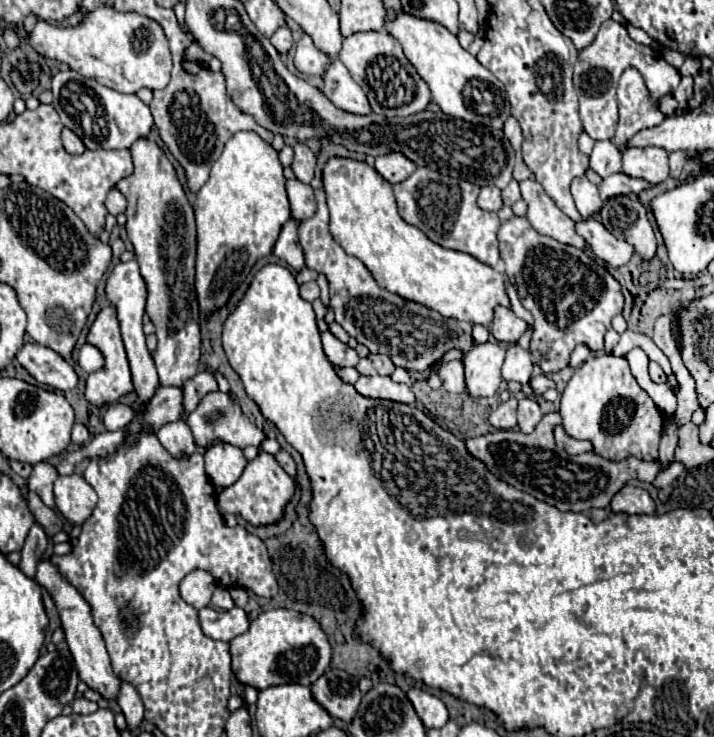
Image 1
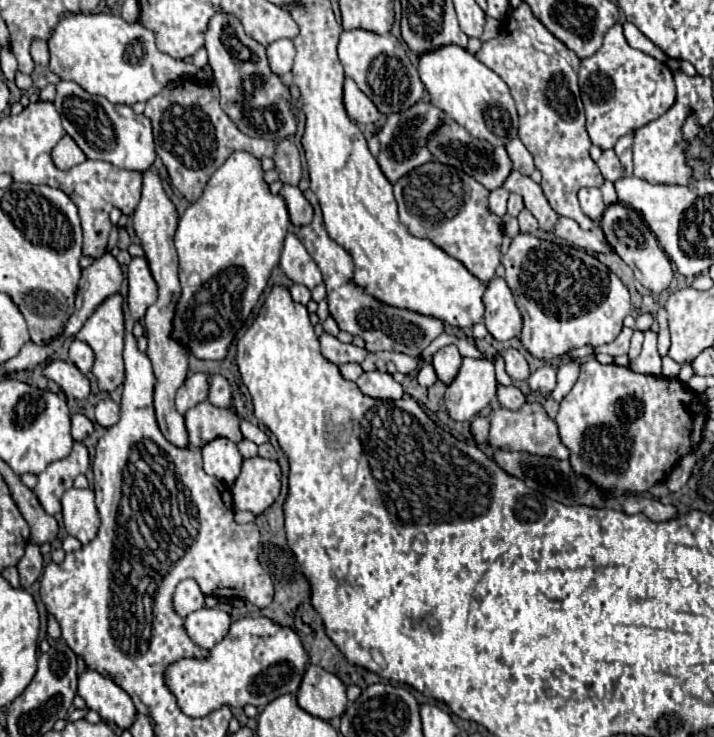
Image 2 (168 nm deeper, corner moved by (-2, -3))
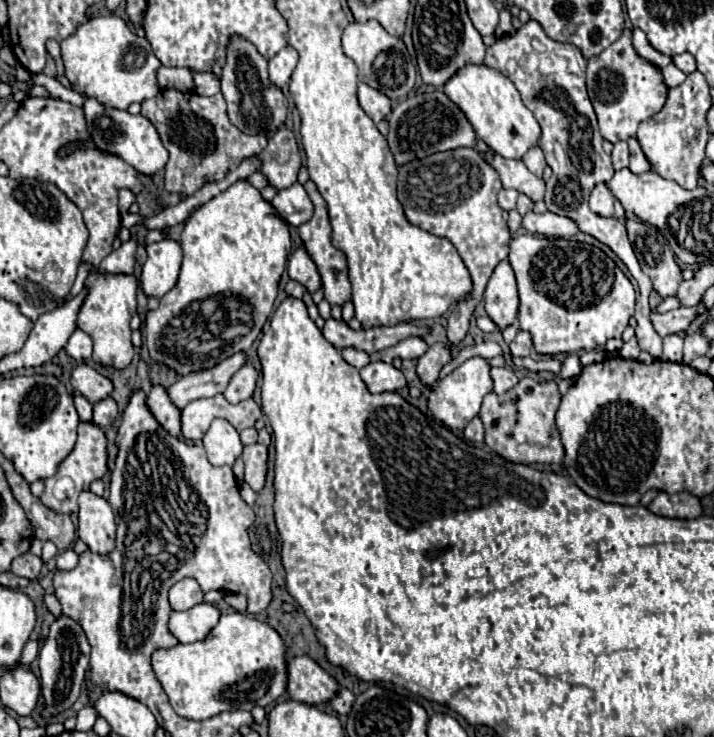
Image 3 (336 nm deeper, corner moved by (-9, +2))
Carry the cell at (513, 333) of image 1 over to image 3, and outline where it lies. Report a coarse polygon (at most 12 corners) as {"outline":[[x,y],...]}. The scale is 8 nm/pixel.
{"outline":[[501,260],[485,288],[483,304],[501,330],[517,320],[513,268]]}

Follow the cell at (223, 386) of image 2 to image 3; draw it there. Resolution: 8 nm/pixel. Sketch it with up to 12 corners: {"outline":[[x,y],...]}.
{"outline":[[245,364],[223,392],[231,404],[253,396],[257,370]]}

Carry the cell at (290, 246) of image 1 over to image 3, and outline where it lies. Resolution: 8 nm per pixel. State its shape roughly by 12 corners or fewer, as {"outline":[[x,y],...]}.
{"outline":[[303,246],[289,258],[289,278],[309,294],[321,286],[317,266]]}

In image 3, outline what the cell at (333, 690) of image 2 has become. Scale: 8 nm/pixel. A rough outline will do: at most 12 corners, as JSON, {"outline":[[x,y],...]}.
{"outline":[[307,656],[287,660],[287,694],[325,704],[337,682]]}

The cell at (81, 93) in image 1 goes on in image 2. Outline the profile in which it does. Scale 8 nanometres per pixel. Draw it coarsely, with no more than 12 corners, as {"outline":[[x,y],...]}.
{"outline":[[56,85],[64,131],[88,159],[146,171],[152,125],[130,105]]}

